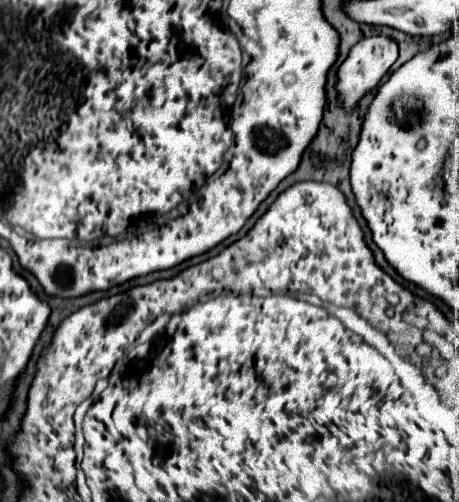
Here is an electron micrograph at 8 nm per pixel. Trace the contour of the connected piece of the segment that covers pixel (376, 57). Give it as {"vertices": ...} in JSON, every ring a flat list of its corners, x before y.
{"vertices":[[369,36,369,38,363,38,361,42,357,42,347,60,341,64,339,68,339,82,337,82,337,90,339,90,339,102,343,108,353,108,359,98,373,90,379,80,387,74,387,70,391,68,391,64,397,60,397,44,395,40,387,38,387,36]]}

